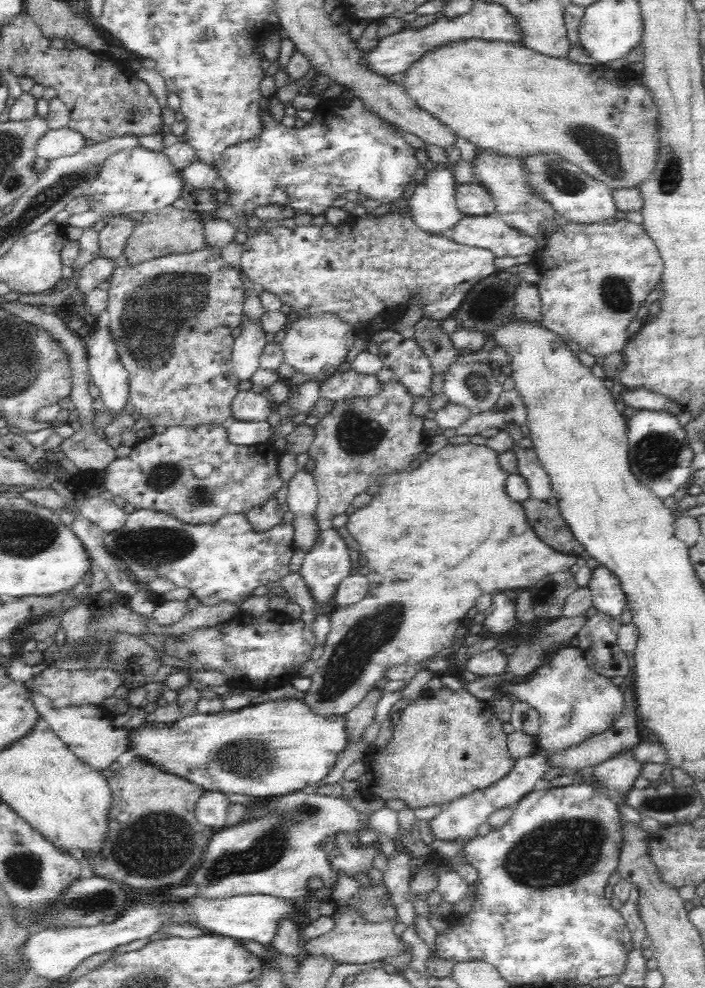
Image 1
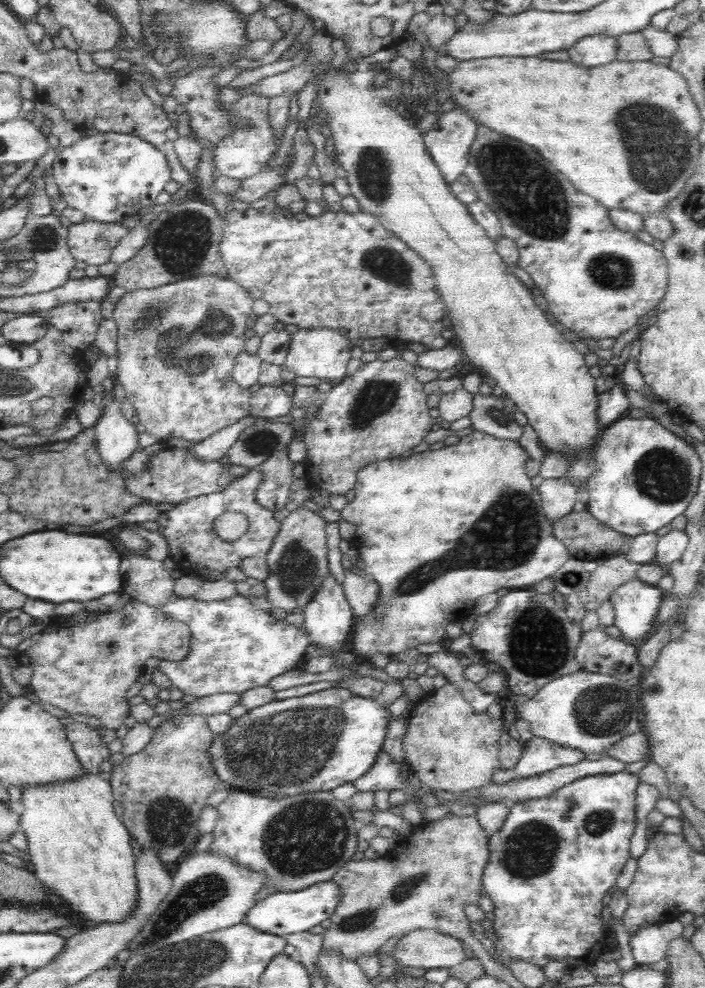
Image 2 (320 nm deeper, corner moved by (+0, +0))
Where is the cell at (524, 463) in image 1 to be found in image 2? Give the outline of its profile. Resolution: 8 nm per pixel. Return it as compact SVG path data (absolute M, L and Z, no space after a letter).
M566 478L543 479L536 488L542 496L542 508L546 518L554 524L572 512L577 501L577 488Z

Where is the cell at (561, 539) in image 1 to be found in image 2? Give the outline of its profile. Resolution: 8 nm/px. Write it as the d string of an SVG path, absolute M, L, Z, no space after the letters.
M588 510L572 511L553 524L554 536L565 543L572 558L602 561L628 548L633 537L608 528L594 519Z

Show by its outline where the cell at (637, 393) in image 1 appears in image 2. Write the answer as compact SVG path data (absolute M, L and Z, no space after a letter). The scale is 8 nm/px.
M616 383L610 390L597 394L598 410L596 410L596 415L598 415L600 428L605 429L627 416L631 407L626 394L627 390L623 383Z

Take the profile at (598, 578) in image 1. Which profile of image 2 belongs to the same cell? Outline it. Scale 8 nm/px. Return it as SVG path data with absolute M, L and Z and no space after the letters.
M638 579L622 583L610 595L615 610L615 625L624 640L641 644L656 630L657 616L665 592Z

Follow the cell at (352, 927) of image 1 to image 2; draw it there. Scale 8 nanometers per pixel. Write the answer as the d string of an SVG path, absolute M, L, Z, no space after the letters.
M417 930L402 937L393 957L404 966L422 969L452 968L468 957L461 940L435 930Z

